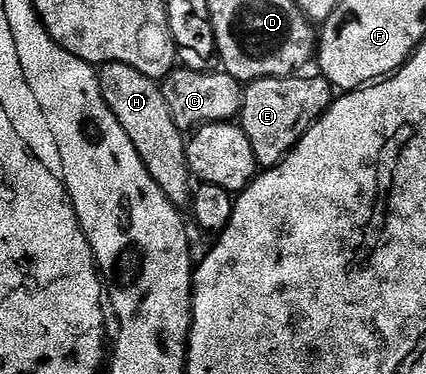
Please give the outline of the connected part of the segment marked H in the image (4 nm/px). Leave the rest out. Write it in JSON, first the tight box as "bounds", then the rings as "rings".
{"bounds":[98,62,192,205],"rings":[[[119,62],[105,63],[98,70],[98,79],[104,104],[108,104],[112,116],[120,120],[120,128],[128,132],[128,140],[132,140],[132,148],[136,148],[140,160],[144,160],[152,180],[171,203],[185,205],[192,190],[192,175],[186,162],[187,139],[184,132],[176,128],[176,120],[172,120],[161,85],[155,79],[144,76],[144,72],[136,72],[136,68],[128,68],[128,64]]]}

